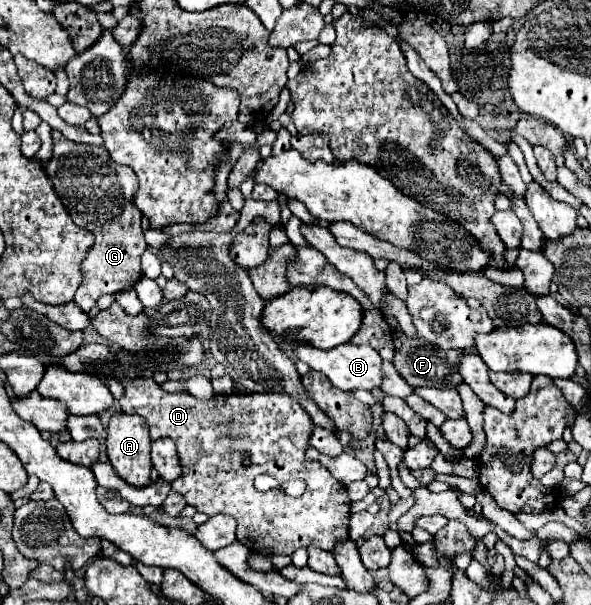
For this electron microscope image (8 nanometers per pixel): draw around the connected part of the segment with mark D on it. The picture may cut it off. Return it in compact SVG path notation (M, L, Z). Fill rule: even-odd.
M132 379L124 381L124 397L120 399L122 411L130 415L140 415L146 419L150 427L150 437L162 439L170 437L178 447L178 457L182 467L181 475L171 483L171 490L180 493L188 505L196 507L198 513L218 515L226 513L236 519L238 541L246 545L252 553L260 555L292 555L298 547L320 547L332 551L338 541L346 541L348 537L348 511L350 497L346 487L332 477L332 473L320 463L306 457L308 439L312 435L312 419L302 409L298 401L292 401L288 395L280 393L246 393L246 395L218 395L216 399L194 399L184 393L166 393L154 379ZM242 453L252 455L252 465L244 469ZM256 475L272 475L278 481L302 479L306 481L304 495L292 499L280 487L268 493L260 493L254 489Z

